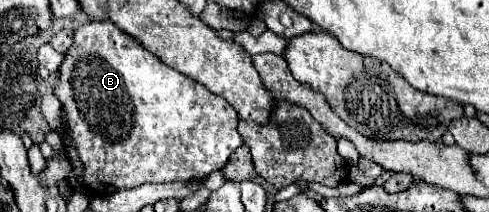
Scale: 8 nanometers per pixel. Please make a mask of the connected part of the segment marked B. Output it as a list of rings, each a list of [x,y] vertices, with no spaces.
[[[92,21],[80,29],[76,29],[74,33],[74,43],[66,53],[66,61],[60,67],[60,77],[58,77],[58,87],[54,89],[56,97],[64,103],[68,119],[70,119],[70,127],[72,127],[72,139],[78,147],[80,159],[86,167],[86,175],[84,179],[88,181],[90,189],[94,193],[112,193],[118,189],[132,189],[144,183],[170,183],[170,181],[192,181],[192,179],[204,179],[206,175],[210,175],[212,171],[222,169],[230,155],[242,145],[242,137],[236,131],[238,125],[238,115],[236,111],[224,101],[224,97],[214,95],[212,91],[208,91],[204,85],[196,83],[194,79],[182,75],[180,71],[168,67],[166,63],[162,63],[154,53],[148,53],[134,37],[128,37],[124,31],[120,31],[116,25],[112,25],[112,21]]]

